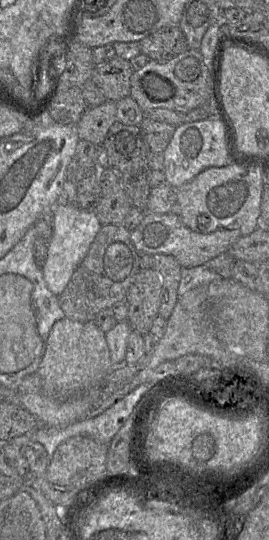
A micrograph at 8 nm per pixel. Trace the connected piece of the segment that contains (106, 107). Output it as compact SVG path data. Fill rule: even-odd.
M106 100L96 107L89 107L75 124L80 140L102 146L105 136L116 119L116 102Z

